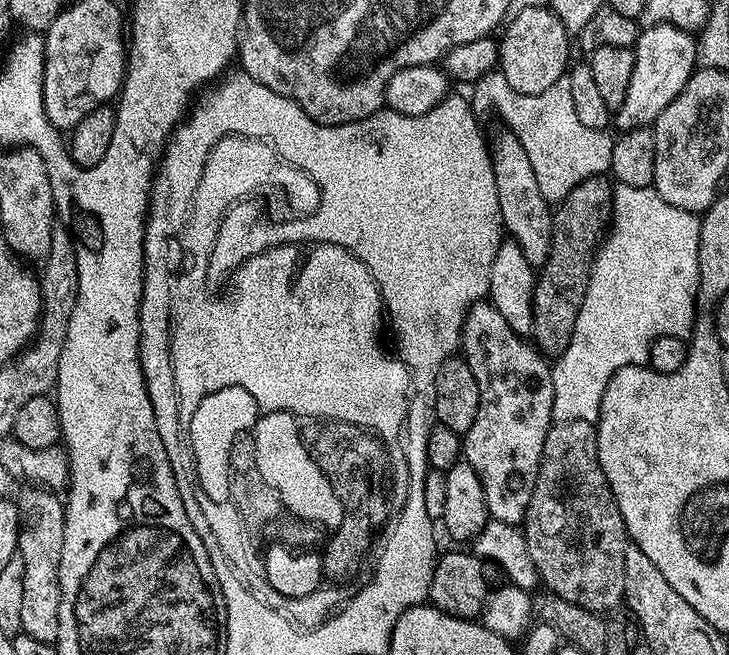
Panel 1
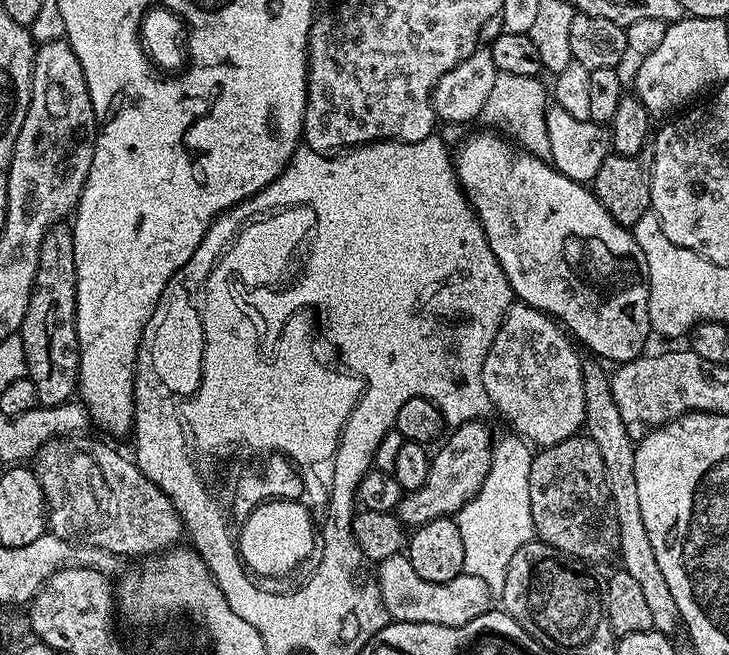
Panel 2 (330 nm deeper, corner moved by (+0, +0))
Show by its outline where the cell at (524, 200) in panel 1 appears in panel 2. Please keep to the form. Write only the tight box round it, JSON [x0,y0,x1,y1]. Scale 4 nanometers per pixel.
[583,362,682,634]

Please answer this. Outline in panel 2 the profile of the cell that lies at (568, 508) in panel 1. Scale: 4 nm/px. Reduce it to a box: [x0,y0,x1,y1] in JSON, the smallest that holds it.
[530,434,620,565]

